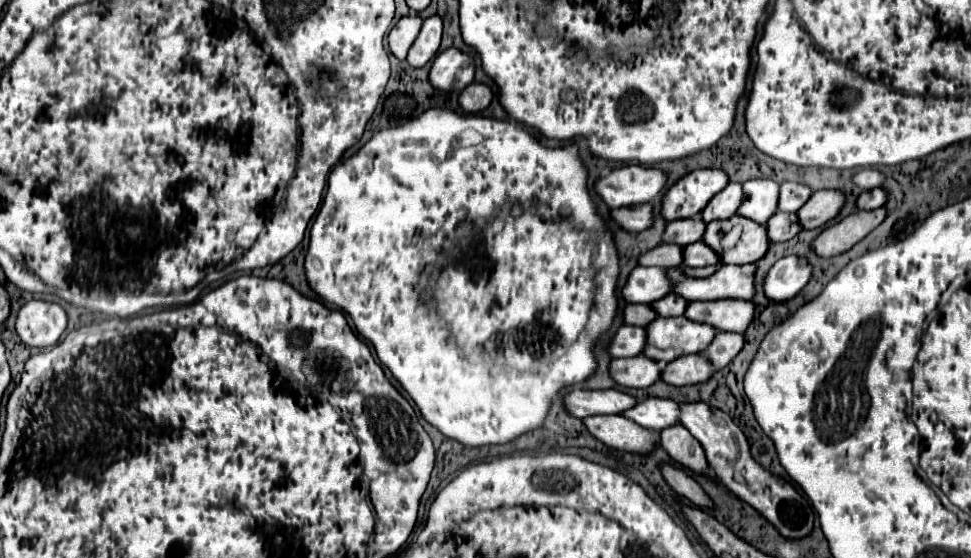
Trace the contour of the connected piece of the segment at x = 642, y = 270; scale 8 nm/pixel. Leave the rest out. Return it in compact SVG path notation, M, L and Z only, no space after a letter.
M637 266L623 286L623 300L629 304L651 304L665 294L669 294L665 268Z

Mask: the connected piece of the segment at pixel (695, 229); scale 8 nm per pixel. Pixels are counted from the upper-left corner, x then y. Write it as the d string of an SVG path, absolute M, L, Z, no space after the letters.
M695 216L695 218L685 218L685 220L673 220L665 224L663 230L663 244L677 244L677 246L687 246L697 240L701 240L701 232L705 230L705 222Z

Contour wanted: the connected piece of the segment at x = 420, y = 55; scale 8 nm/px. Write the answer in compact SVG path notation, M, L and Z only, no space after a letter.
M429 16L427 20L423 20L423 28L407 54L407 62L413 68L425 66L437 54L441 44L441 28L443 22L439 16Z

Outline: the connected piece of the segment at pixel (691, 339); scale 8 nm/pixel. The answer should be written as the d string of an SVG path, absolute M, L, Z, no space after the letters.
M655 318L645 328L647 340L643 356L657 362L673 362L685 354L699 354L715 336L715 328L679 318Z

